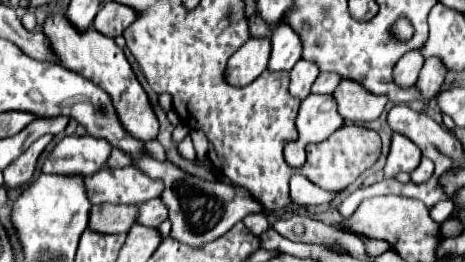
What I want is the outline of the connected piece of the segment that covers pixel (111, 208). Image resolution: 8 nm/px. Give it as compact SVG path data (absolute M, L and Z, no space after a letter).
M92 205L90 207L90 229L96 233L128 233L136 223L138 207L136 205Z

